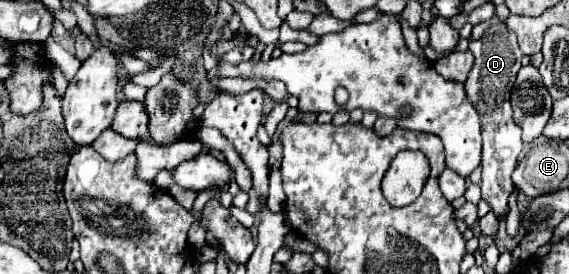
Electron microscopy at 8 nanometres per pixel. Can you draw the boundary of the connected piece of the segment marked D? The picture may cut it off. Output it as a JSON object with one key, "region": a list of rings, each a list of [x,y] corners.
{"region":[[[505,23],[491,25],[483,31],[481,39],[469,41],[469,51],[475,55],[475,63],[473,63],[473,69],[465,81],[465,89],[481,117],[481,129],[483,129],[483,163],[481,163],[483,185],[481,185],[481,193],[483,193],[483,199],[489,203],[491,211],[499,219],[503,219],[509,211],[507,199],[513,191],[511,173],[517,167],[517,157],[523,149],[521,127],[515,123],[511,103],[509,103],[511,87],[513,87],[513,81],[521,67],[523,53],[517,45],[515,33]]]}

